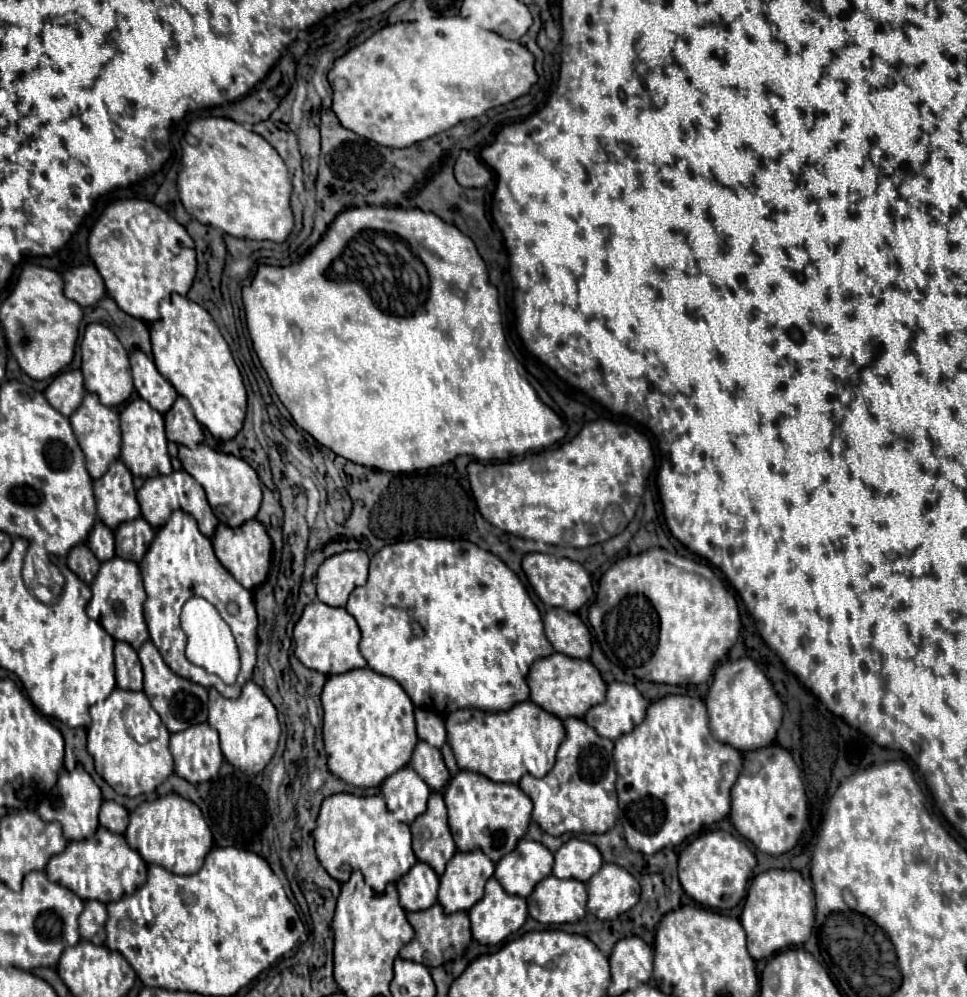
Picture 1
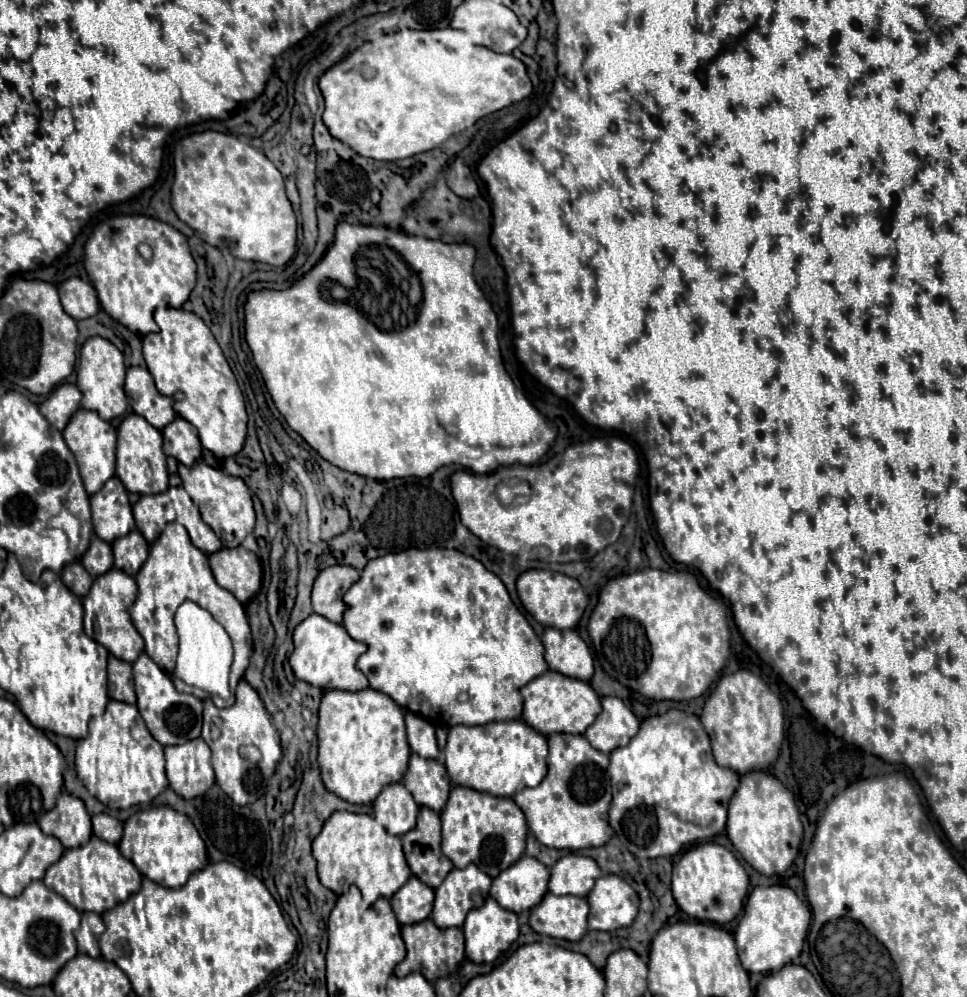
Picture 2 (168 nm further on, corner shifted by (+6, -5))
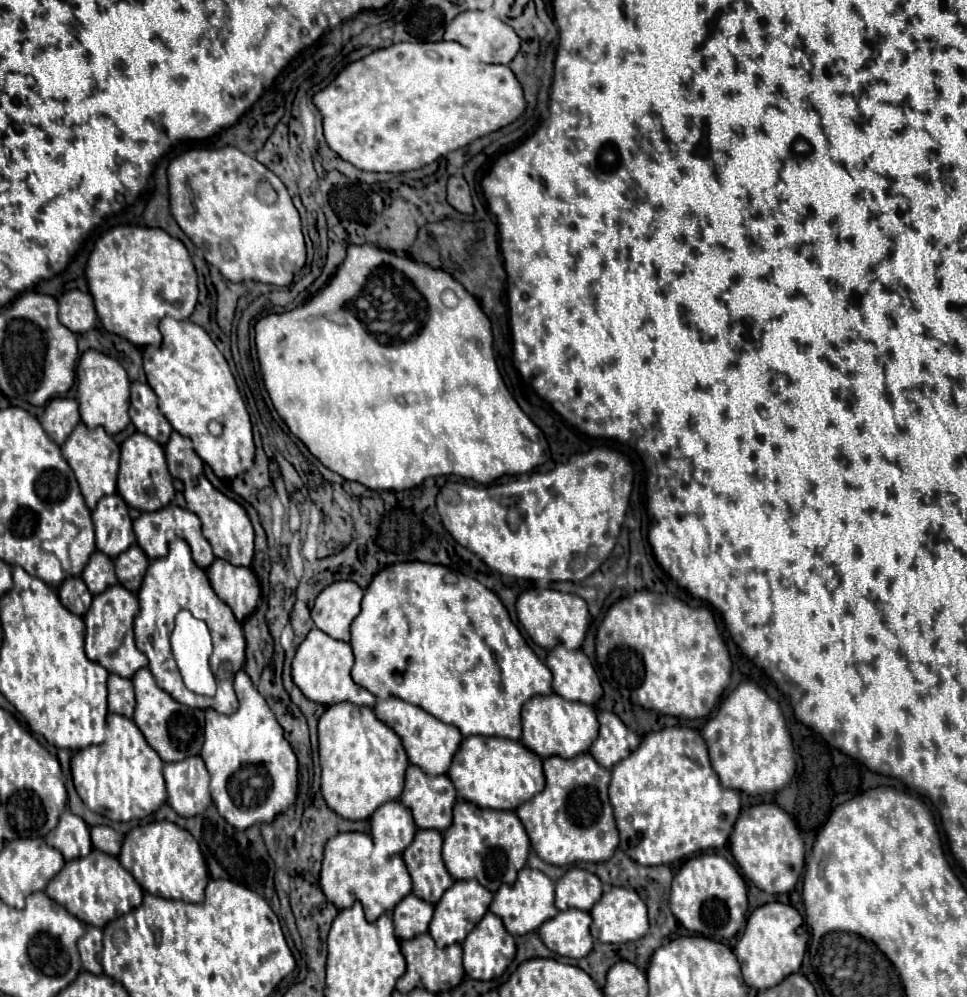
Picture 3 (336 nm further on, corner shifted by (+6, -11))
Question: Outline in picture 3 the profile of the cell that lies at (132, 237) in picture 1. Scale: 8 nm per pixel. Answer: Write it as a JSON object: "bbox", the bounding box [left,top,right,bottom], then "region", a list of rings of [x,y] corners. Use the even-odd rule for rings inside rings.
{"bbox":[86,226,198,346],"region":[[[116,226],[104,232],[96,240],[94,250],[88,258],[86,278],[88,278],[88,288],[90,288],[96,314],[102,326],[116,336],[126,338],[134,346],[150,346],[150,344],[158,346],[162,342],[158,322],[164,316],[170,316],[174,320],[186,320],[194,312],[194,306],[198,300],[198,284],[196,284],[198,276],[186,246],[178,238],[172,238],[160,228]]]}

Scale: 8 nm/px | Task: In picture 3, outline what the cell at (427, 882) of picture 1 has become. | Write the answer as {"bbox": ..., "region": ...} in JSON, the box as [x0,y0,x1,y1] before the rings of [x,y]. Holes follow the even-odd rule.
{"bbox":[394,894,434,940],"region":[[[408,894],[394,910],[394,928],[396,938],[408,940],[418,934],[424,934],[428,930],[428,924],[432,920],[434,906],[416,898],[414,894]]]}

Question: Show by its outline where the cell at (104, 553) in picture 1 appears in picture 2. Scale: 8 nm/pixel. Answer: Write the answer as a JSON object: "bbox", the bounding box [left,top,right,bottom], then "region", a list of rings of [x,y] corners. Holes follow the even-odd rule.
{"bbox":[82,536,114,576],"region":[[[92,536],[88,550],[82,556],[82,566],[90,572],[90,576],[100,576],[104,572],[108,572],[114,562],[112,562],[112,546],[104,540],[100,540],[98,536]]]}

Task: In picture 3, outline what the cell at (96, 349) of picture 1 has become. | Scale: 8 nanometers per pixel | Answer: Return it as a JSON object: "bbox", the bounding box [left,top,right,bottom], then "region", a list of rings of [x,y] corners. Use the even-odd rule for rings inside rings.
{"bbox":[76,350,130,434],"region":[[[88,350],[80,356],[78,368],[76,368],[76,376],[78,376],[78,404],[80,404],[80,416],[82,422],[94,430],[96,426],[102,426],[104,430],[108,430],[108,434],[118,434],[122,432],[128,422],[128,408],[130,408],[130,380],[126,370],[122,368],[120,362],[116,362],[114,358],[100,354],[96,350]]]}

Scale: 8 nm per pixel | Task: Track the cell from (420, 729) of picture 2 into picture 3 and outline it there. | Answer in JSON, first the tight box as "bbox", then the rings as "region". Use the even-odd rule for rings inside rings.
{"bbox":[374,696,464,776],"region":[[[388,696],[386,700],[376,702],[374,714],[378,720],[382,720],[388,728],[392,728],[400,736],[410,764],[420,766],[426,774],[432,774],[432,776],[448,772],[448,766],[452,764],[452,754],[456,754],[456,746],[460,746],[460,742],[464,740],[464,736],[456,726],[444,724],[438,718],[424,712],[422,708],[412,706],[396,696]]]}

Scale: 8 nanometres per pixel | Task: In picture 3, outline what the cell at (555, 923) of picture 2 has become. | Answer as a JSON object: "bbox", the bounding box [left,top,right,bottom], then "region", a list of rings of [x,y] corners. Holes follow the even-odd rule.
{"bbox":[538,910,592,958],"region":[[[582,910],[558,912],[538,930],[542,942],[564,958],[584,958],[592,950],[592,918]]]}

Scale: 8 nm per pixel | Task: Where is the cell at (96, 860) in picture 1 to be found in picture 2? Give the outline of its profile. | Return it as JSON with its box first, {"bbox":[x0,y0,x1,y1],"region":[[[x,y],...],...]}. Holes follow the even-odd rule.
{"bbox":[42,836,142,914],"region":[[[92,836],[86,846],[64,850],[64,856],[56,864],[52,864],[52,868],[48,868],[42,882],[60,896],[64,896],[76,910],[102,914],[136,894],[140,890],[142,874],[130,860],[120,856],[116,844],[108,844]]]}

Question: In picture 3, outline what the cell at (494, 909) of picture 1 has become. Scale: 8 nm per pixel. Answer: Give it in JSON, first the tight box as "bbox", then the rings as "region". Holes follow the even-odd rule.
{"bbox":[462,912,516,980],"region":[[[488,912],[462,942],[464,970],[474,980],[500,978],[516,954],[514,938],[504,930],[502,920]]]}

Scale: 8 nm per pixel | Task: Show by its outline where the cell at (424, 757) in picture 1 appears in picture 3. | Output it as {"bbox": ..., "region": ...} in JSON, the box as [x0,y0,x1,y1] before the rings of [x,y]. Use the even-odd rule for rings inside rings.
{"bbox":[400,766,456,832],"region":[[[408,766],[400,802],[412,810],[418,828],[444,832],[452,824],[456,790],[446,774],[426,776],[418,766]]]}

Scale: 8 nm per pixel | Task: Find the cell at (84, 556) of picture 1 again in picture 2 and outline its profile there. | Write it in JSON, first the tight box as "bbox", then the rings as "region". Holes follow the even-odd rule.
{"bbox":[62,562,92,598],"region":[[[72,562],[72,564],[64,566],[62,580],[80,598],[86,596],[88,594],[88,588],[92,586],[92,576],[86,572],[86,568],[80,562]]]}

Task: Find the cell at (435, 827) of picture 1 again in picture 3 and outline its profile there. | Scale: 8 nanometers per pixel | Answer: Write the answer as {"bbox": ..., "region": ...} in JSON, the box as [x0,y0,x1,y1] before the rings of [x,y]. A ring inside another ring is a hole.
{"bbox":[402,830,454,904],"region":[[[418,830],[402,858],[414,882],[414,896],[436,904],[444,890],[452,886],[454,880],[442,862],[442,834],[438,830]]]}

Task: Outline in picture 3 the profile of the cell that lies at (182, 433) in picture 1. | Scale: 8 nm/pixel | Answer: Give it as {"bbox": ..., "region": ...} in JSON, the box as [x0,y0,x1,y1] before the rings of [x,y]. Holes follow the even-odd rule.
{"bbox":[164,432,204,484],"region":[[[174,432],[164,446],[168,470],[174,478],[182,480],[184,484],[192,482],[192,478],[198,478],[204,472],[204,462],[198,458],[198,454],[192,448],[192,440]]]}

